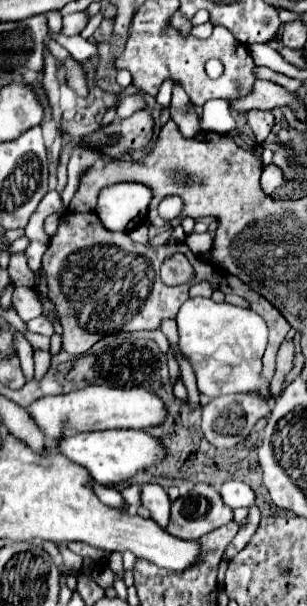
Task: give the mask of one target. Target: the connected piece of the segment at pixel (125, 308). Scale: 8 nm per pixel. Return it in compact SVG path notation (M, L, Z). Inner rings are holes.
M65 213L61 217L57 233L43 255L43 269L49 283L49 299L55 303L61 325L63 325L63 351L69 355L83 355L101 337L119 331L155 331L161 327L163 319L175 319L179 307L185 303L188 287L181 285L177 291L165 287L159 279L159 267L165 257L181 252L180 244L167 243L159 247L141 245L127 241L127 233L107 231L95 213Z

